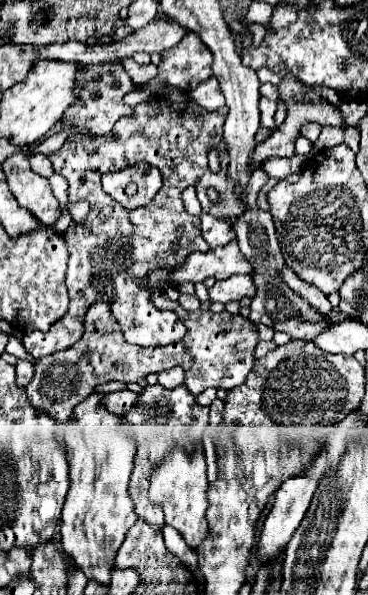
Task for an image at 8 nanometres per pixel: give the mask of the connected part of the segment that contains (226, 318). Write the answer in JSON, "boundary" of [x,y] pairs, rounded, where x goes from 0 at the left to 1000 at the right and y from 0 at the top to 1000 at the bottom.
{"boundary":[[[250,511],[228,538],[228,565],[196,585],[103,605],[98,629],[71,649],[82,679],[92,686],[125,689],[125,696],[152,709],[179,709],[196,689],[228,669],[239,669],[239,662],[250,662],[266,645],[288,645],[299,639],[375,642],[413,625],[457,622],[467,615],[495,615],[503,627],[500,649],[522,662],[543,662],[560,652],[630,655],[652,649],[690,615],[690,585],[701,578],[696,545],[685,545],[674,534],[658,534],[652,528],[576,528],[549,521],[511,524],[500,545],[511,548],[516,561],[484,578],[386,585],[337,571],[332,555],[293,511]]]}

